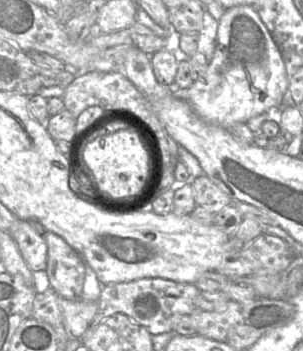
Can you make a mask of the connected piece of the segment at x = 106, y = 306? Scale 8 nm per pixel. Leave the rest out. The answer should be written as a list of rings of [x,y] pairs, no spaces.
[[[143,278],[131,282],[103,285],[98,300],[98,311],[88,330],[95,329],[103,320],[123,313],[144,326],[152,335],[173,332],[173,325],[181,315],[190,315],[194,300],[201,292],[194,284],[180,283],[163,278]]]

